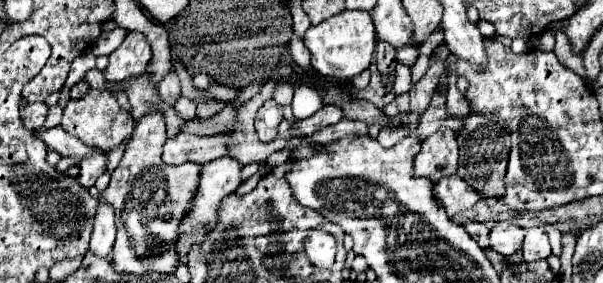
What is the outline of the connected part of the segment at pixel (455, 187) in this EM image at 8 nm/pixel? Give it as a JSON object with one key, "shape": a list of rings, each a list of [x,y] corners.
{"shape":[[[456,174],[438,180],[434,192],[436,192],[436,198],[440,200],[440,204],[446,208],[450,218],[456,216],[458,212],[468,210],[482,198],[482,194],[478,190],[474,190],[468,182],[464,182]]]}

